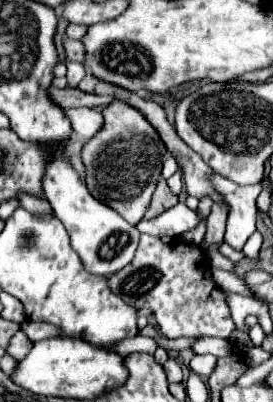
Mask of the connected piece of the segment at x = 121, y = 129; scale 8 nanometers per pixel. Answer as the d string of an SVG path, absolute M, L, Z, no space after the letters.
M115 100L103 110L103 116L103 130L99 130L99 134L95 134L95 138L91 138L83 148L87 188L99 202L117 210L129 224L135 226L149 208L167 148L161 142L157 130L137 108Z

